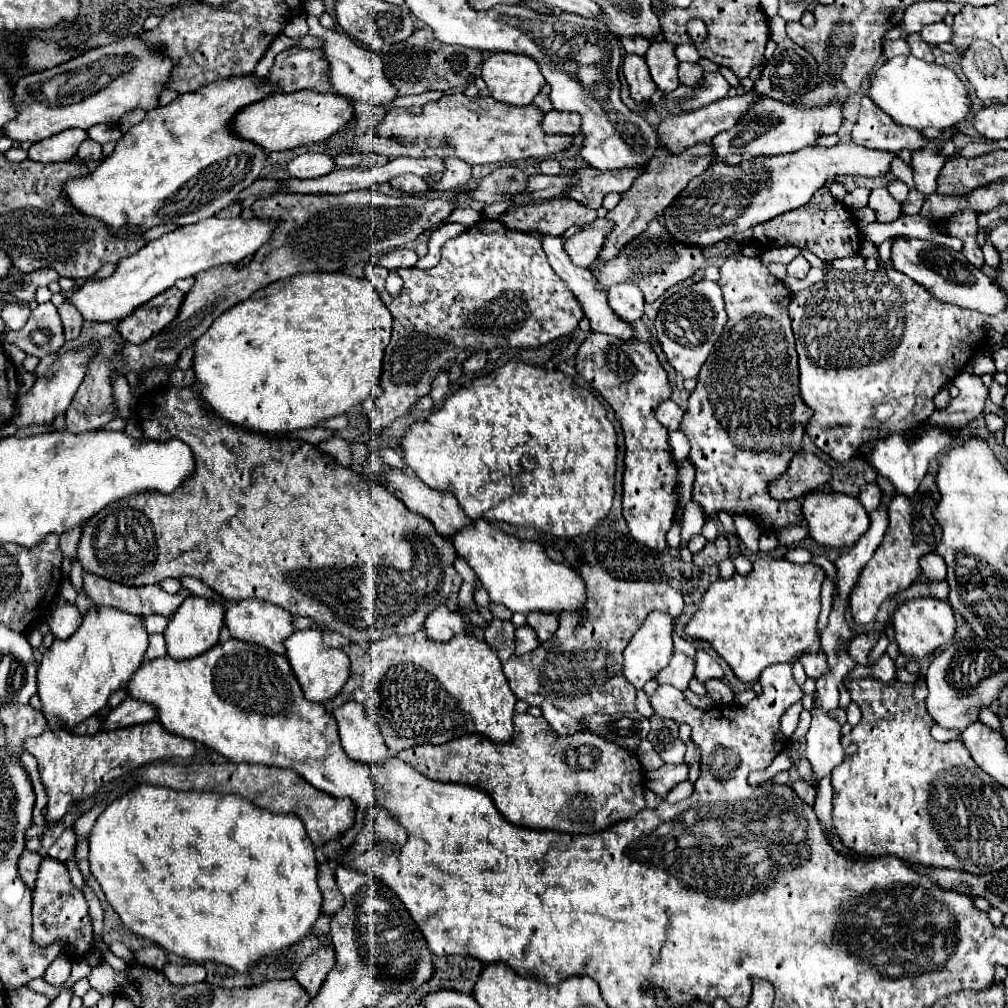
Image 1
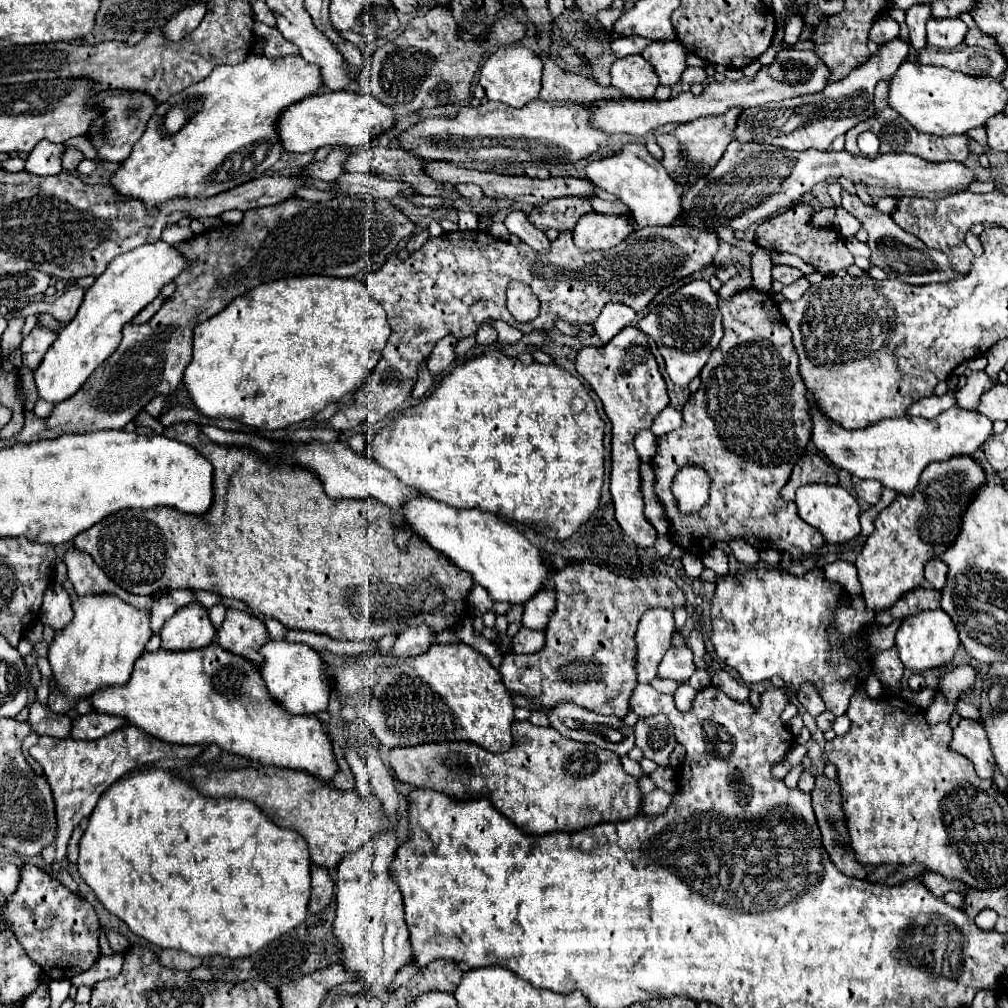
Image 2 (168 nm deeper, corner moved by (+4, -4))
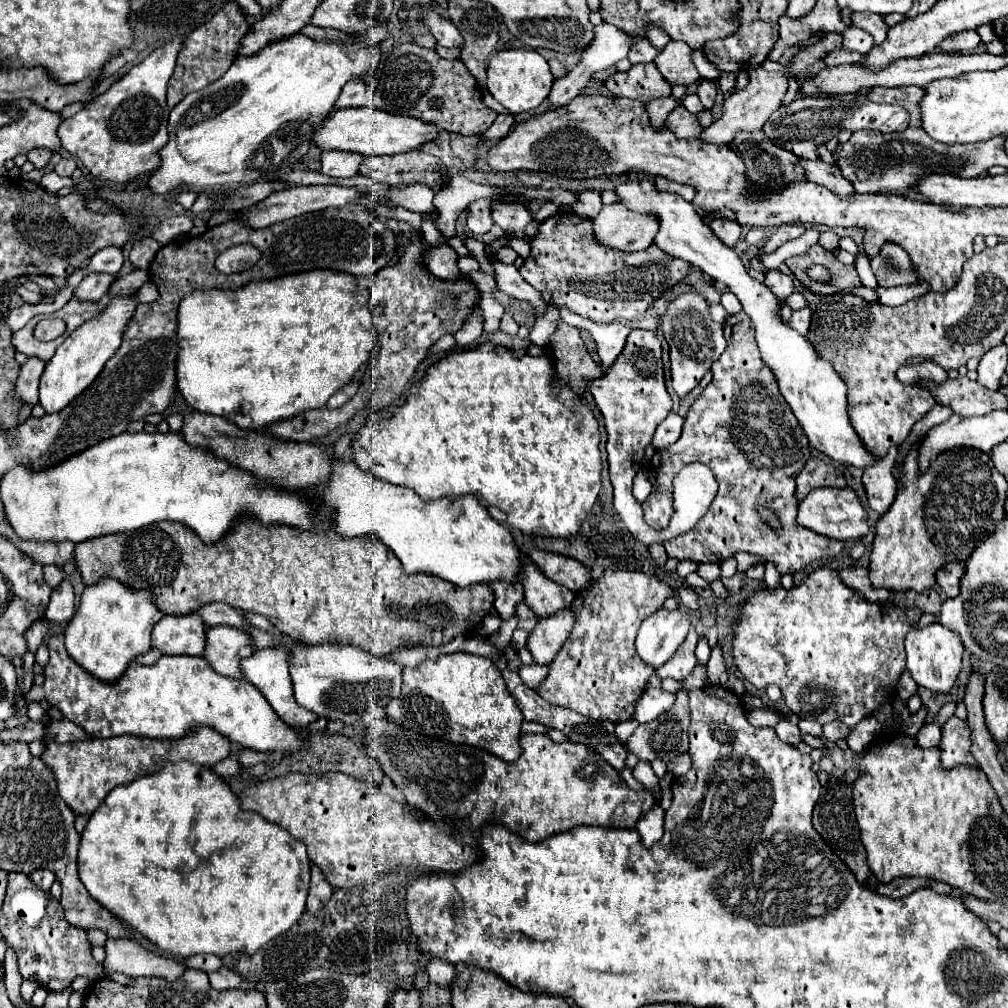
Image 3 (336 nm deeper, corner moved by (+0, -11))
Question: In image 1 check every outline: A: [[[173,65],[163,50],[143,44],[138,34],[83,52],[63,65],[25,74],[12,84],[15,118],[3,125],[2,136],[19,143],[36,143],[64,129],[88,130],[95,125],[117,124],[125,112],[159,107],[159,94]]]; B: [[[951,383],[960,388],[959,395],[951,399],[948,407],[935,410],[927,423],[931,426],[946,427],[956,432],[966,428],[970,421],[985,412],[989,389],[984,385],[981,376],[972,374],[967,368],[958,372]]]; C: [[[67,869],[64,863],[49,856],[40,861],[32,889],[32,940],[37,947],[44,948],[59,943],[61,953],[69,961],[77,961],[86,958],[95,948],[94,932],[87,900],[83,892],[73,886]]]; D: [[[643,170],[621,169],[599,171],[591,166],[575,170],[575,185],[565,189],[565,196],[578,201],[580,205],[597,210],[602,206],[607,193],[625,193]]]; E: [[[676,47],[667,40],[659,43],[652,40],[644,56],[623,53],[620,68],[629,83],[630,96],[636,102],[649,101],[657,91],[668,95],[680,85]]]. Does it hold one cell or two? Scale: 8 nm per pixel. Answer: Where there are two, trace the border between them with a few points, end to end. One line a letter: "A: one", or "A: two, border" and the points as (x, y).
A: one
B: one
C: one
D: one
E: two, border (644, 55), (649, 74), (658, 90)

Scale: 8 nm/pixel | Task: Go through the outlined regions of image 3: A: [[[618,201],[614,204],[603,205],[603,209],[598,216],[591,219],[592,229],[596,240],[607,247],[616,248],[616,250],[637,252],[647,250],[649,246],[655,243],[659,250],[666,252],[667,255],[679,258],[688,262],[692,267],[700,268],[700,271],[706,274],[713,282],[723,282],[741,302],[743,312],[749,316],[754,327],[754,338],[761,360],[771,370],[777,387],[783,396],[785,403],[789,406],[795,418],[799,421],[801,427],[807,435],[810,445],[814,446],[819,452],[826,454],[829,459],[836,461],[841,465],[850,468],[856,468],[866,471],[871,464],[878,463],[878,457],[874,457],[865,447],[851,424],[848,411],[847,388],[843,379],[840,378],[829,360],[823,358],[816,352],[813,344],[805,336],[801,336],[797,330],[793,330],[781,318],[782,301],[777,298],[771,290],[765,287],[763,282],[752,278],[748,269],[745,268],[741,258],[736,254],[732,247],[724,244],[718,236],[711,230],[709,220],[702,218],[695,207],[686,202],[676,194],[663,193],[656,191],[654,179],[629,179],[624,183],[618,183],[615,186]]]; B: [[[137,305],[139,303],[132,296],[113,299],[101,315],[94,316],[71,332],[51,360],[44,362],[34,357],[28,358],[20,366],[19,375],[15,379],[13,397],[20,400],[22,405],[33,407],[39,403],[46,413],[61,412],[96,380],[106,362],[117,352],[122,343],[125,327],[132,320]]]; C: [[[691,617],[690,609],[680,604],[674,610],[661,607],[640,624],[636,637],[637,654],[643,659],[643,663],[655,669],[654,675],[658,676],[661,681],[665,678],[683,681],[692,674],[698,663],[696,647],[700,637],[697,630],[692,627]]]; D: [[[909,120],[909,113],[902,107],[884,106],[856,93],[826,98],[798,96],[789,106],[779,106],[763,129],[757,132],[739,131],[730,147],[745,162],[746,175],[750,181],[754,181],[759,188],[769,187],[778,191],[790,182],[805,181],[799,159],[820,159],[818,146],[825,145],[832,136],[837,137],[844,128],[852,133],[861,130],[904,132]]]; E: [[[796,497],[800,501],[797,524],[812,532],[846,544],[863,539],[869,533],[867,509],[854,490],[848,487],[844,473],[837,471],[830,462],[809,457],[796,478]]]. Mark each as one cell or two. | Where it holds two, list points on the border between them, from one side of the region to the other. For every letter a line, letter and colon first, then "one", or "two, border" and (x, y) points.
A: two, border (618, 200), (632, 210), (651, 213), (655, 217), (658, 231), (654, 236), (654, 242)
B: two, border (47, 362), (39, 378), (37, 388), (38, 402)
C: two, border (691, 626), (674, 653), (665, 663), (662, 663), (655, 669)
D: two, border (762, 129), (769, 139), (791, 151), (798, 159)
E: two, border (847, 487), (816, 487), (800, 501)

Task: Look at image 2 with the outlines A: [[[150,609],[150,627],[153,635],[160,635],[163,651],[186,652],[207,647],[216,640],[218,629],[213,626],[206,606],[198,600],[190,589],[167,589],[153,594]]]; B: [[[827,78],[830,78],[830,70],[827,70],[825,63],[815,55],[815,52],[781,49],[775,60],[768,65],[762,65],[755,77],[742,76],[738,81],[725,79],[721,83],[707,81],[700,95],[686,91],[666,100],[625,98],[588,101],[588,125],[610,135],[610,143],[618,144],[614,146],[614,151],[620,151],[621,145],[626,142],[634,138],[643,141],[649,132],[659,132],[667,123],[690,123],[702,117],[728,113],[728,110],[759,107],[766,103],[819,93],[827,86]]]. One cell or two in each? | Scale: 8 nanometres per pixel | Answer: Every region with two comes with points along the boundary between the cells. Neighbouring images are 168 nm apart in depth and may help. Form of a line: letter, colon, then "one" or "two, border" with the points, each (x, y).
A: two, border (196, 600), (180, 607), (164, 623), (160, 634)
B: one

